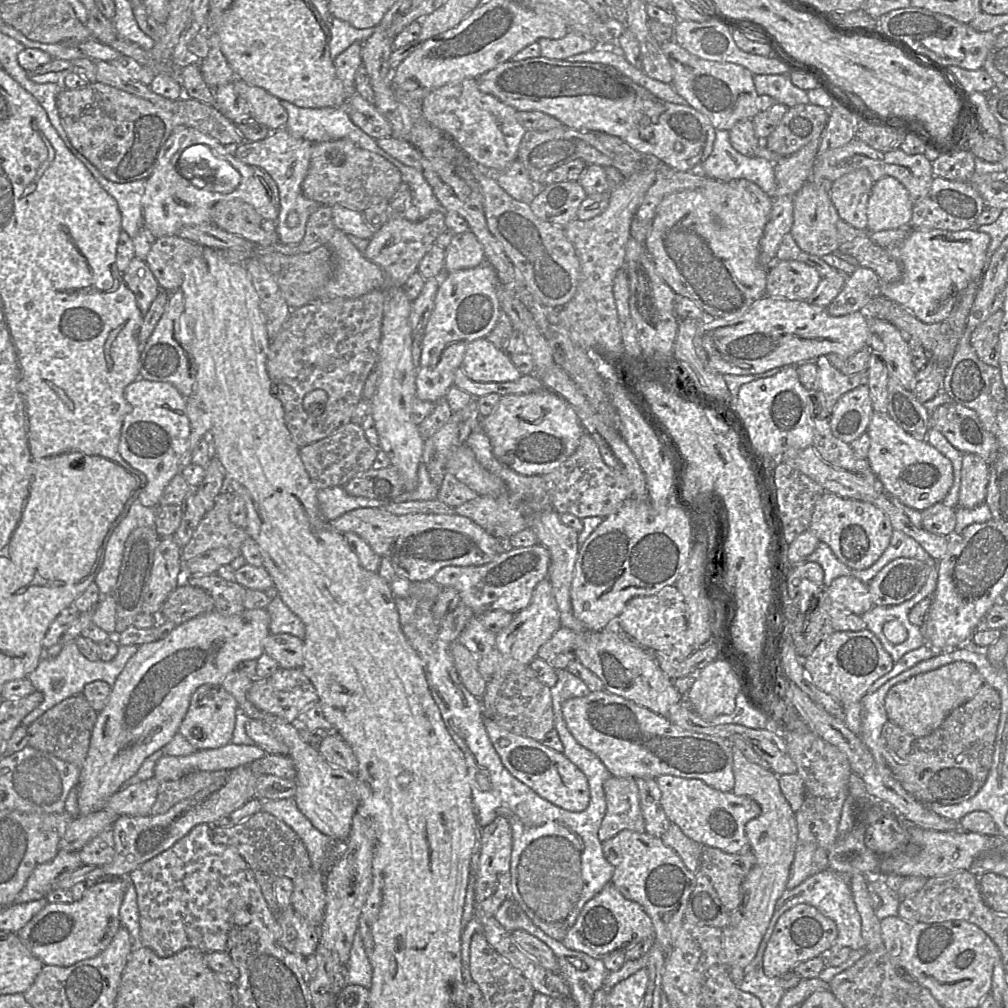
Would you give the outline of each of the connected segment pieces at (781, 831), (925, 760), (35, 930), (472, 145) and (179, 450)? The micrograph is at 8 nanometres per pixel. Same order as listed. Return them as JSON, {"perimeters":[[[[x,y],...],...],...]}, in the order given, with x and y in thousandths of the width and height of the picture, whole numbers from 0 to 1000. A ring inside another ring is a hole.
{"perimeters":[[[[726,737],[728,780],[726,787],[741,790],[754,801],[754,809],[738,820],[749,857],[735,878],[733,899],[724,906],[722,917],[716,921],[715,953],[724,959],[739,961],[750,948],[754,935],[768,907],[769,898],[778,886],[788,852],[791,836],[789,808],[775,787],[772,770],[743,756]]],[[[979,678],[968,689],[946,703],[922,729],[908,731],[881,714],[872,741],[886,770],[915,798],[950,798],[964,792],[976,779],[984,759],[992,713],[991,688]]],[[[104,871],[86,882],[78,894],[47,896],[16,927],[43,957],[69,959],[92,950],[107,939],[120,919],[118,906],[126,876],[126,871]]],[[[472,78],[434,87],[421,96],[418,102],[423,119],[483,170],[496,172],[513,158],[522,128],[513,120],[512,109],[476,90]]],[[[140,374],[124,385],[123,395],[131,404],[131,408],[124,414],[120,426],[118,448],[131,464],[144,472],[144,480],[136,496],[142,502],[155,504],[165,482],[175,470],[180,469],[180,454],[188,443],[189,422],[186,411],[186,395],[169,380],[149,378]]]]}

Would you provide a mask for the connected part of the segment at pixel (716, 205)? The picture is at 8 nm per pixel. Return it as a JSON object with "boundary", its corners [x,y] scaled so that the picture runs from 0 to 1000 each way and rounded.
{"boundary":[[[741,178],[706,179],[690,188],[661,193],[651,207],[640,244],[652,271],[672,294],[688,299],[700,314],[731,315],[760,293],[762,265],[754,260],[754,239],[765,206],[766,195]]]}

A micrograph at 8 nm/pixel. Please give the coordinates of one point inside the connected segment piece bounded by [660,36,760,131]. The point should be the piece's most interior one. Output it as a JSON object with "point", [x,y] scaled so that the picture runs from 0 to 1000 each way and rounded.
{"point":[718,91]}

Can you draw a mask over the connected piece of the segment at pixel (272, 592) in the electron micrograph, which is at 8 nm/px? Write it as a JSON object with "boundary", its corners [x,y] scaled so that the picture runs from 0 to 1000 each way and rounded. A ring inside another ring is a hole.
{"boundary":[[[272,582],[265,584],[263,588],[270,595],[264,602],[268,610],[267,625],[269,629],[290,629],[301,635],[303,621],[299,614],[283,600]]]}

